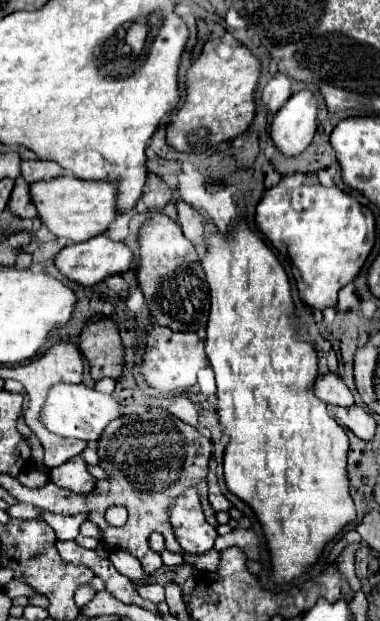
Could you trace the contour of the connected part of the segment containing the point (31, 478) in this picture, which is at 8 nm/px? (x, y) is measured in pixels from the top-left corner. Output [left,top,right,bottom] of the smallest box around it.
[17,470,49,489]

